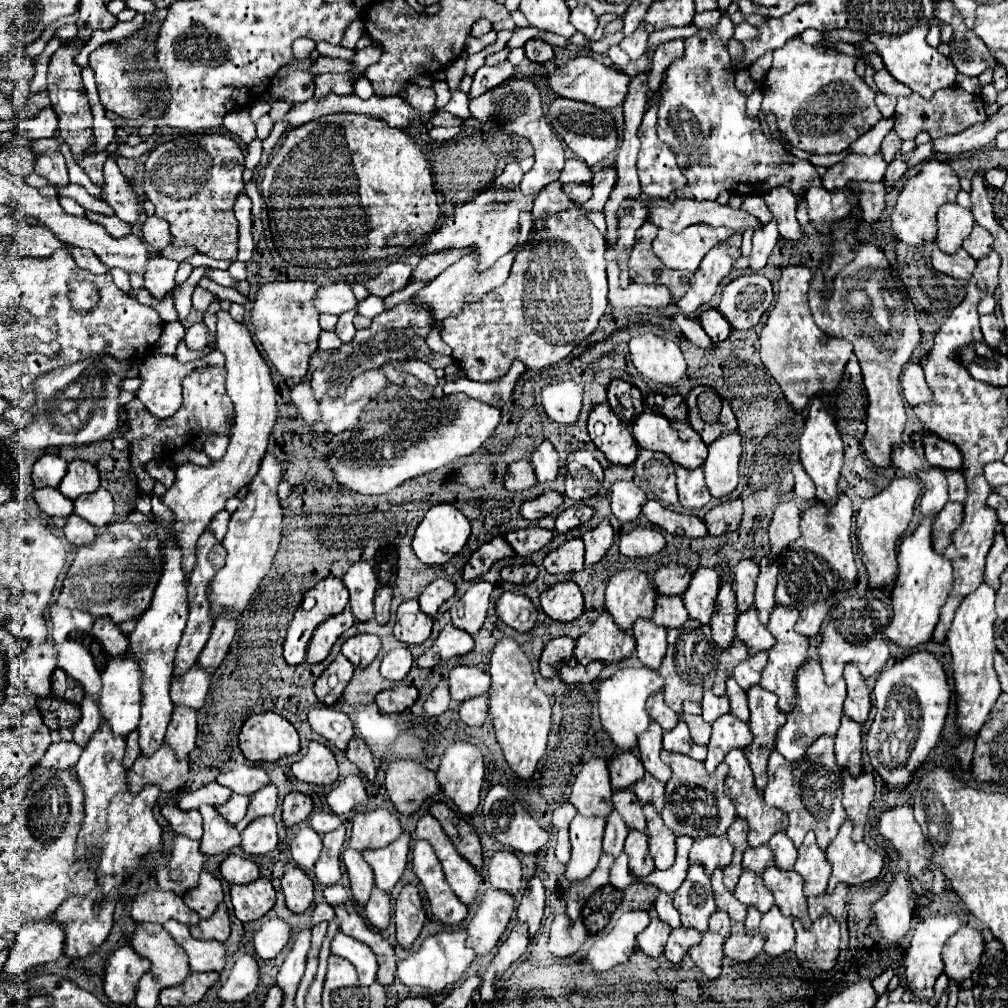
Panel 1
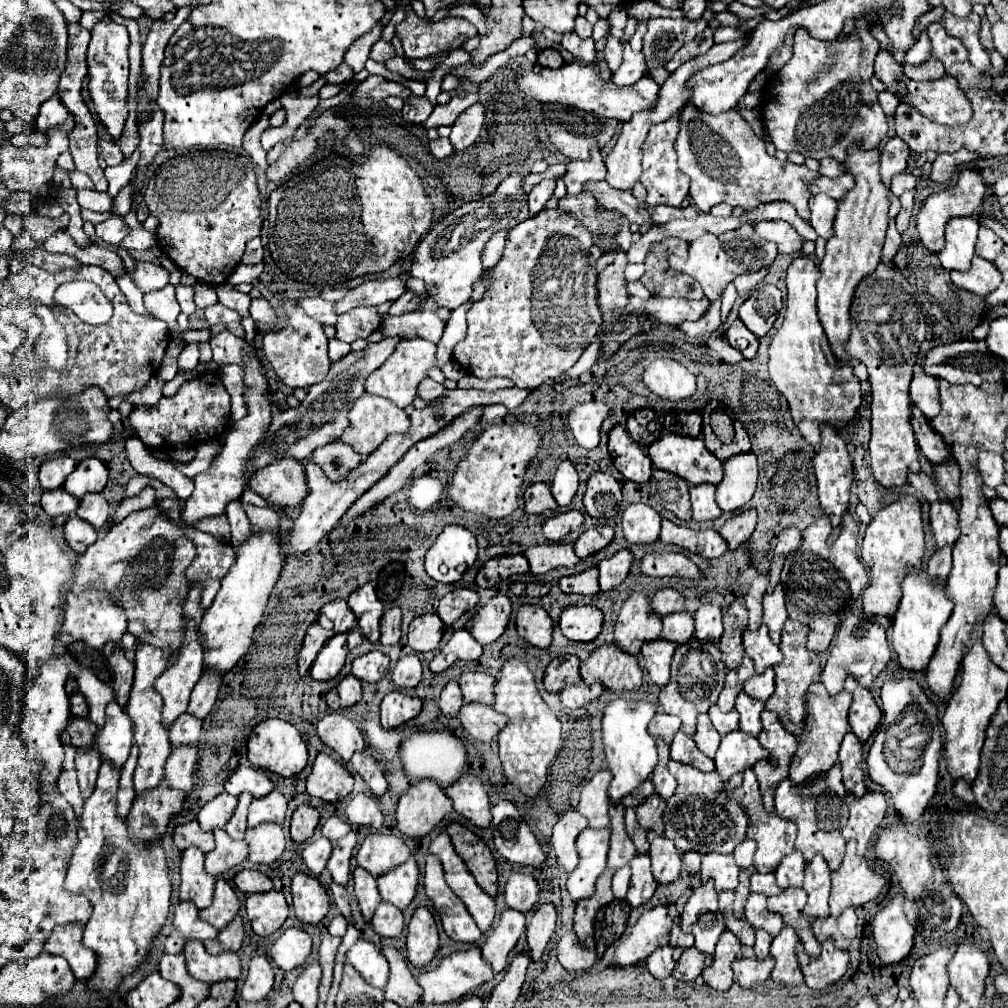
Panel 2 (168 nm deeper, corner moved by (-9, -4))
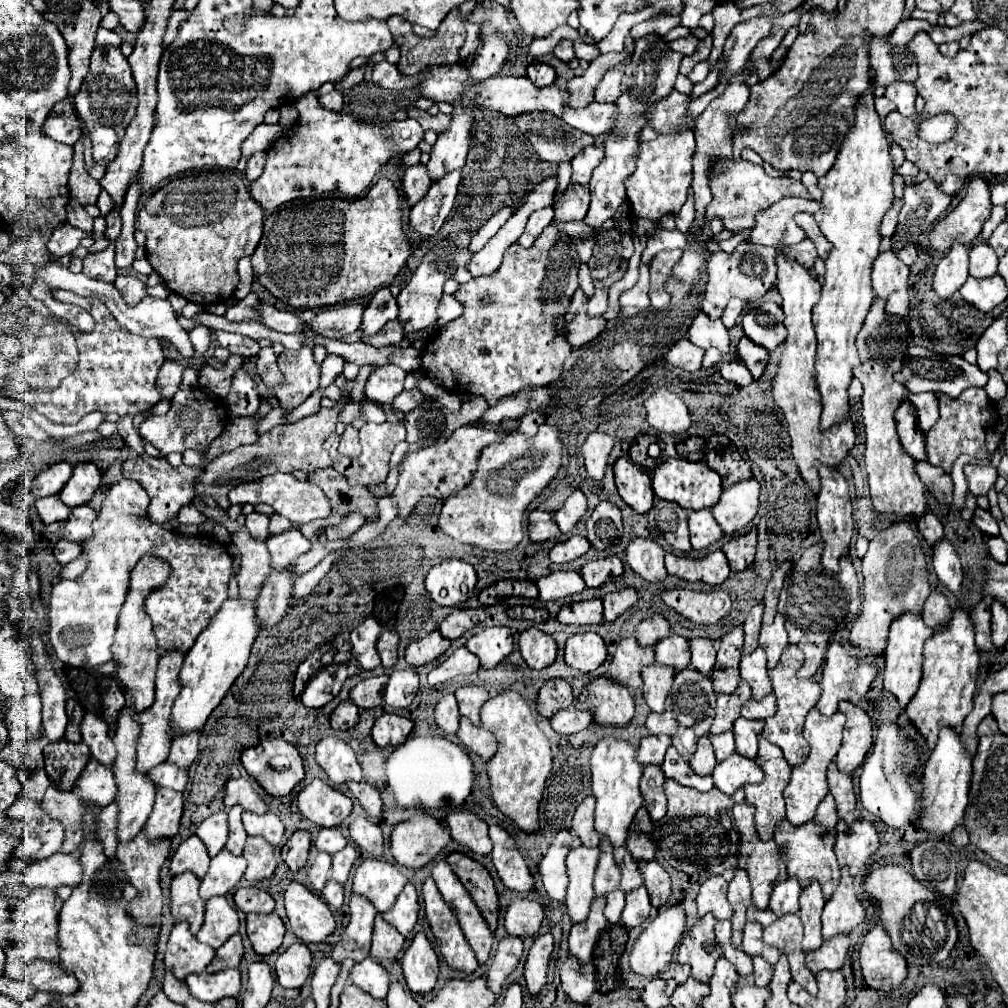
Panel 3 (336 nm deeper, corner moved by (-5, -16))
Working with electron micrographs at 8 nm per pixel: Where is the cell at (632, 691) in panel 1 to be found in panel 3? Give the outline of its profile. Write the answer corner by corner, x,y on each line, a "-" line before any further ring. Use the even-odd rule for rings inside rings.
605,738
591,754
591,788
595,796
595,830
599,836
609,838
613,848
621,848
629,836
629,824
635,812
643,806
643,796
639,792
639,780
643,776
643,766
635,760
637,748
627,740

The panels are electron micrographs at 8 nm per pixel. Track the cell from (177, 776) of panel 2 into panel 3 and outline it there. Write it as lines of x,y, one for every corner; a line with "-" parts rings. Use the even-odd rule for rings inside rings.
161,788
157,790
155,806
143,826
143,832
153,844
165,838
173,838
179,830
181,814
183,814
183,796
179,792
171,792
169,788

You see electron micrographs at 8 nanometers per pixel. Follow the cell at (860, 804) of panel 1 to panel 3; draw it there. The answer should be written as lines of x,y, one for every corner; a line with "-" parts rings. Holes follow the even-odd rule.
857,820
853,824
837,824
837,840
835,854
839,866
847,866
851,876
855,876
867,860
879,848
879,836
875,826
867,820

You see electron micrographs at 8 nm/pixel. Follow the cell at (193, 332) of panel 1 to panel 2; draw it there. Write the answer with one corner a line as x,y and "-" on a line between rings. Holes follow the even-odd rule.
191,342
183,348
179,356
179,368
195,368
199,364
199,344

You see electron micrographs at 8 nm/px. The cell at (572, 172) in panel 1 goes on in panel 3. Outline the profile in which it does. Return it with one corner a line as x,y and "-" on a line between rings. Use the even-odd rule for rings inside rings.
587,146
587,148
583,148
583,152
579,152
571,160
571,166
573,166
571,182
575,182
575,184
589,184
591,174
597,168
597,164
601,162
601,158
603,158
603,148
601,146

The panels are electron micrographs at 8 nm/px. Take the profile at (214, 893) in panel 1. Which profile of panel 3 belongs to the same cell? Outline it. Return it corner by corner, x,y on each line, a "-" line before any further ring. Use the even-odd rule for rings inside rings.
223,896
207,900
205,924
201,926
197,940
217,950
227,942
229,936
237,934
237,930
239,930
239,916
235,908
231,908

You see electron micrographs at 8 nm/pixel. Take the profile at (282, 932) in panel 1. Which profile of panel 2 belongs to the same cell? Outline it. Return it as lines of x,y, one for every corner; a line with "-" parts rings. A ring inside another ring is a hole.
301,928
285,930
271,946
273,962
283,970
301,966
311,952
311,936

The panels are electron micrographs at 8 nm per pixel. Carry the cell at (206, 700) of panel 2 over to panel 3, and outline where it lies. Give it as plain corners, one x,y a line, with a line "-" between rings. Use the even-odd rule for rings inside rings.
193,732
191,736
175,738
171,744
171,752
169,752
167,762
173,762
177,768
187,770
197,756
197,740
199,740
199,732

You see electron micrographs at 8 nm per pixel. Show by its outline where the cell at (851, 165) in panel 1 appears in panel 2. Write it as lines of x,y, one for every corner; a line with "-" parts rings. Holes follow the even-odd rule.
847,172
847,174
837,176
837,178
825,178
825,176
821,176
821,178
813,180
813,182
811,182
811,192
813,192
813,194
823,192
823,194
839,200
839,198
843,198
853,186
855,186
855,178
853,178
853,174

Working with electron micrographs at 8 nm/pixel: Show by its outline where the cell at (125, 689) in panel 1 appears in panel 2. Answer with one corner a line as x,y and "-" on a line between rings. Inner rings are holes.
117,700
107,704
107,722
99,730
95,742
101,758
111,760
115,766
121,768
133,746
133,720
127,714
127,708
115,702

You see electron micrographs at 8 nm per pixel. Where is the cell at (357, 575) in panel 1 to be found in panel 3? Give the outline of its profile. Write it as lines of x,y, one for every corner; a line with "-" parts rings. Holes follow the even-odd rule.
365,618
353,632
351,632
351,646
357,664
363,670
375,670
381,660
377,654
377,638
381,634
381,626
375,618

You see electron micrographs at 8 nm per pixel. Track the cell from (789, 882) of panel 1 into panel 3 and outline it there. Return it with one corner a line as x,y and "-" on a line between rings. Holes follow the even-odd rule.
781,916
775,920
775,924
763,930
765,944
775,946
779,952
783,952
789,958
793,980
801,984
811,996
815,996
817,980
811,972
807,972
805,954
801,950
801,938
803,938
803,926
799,916

